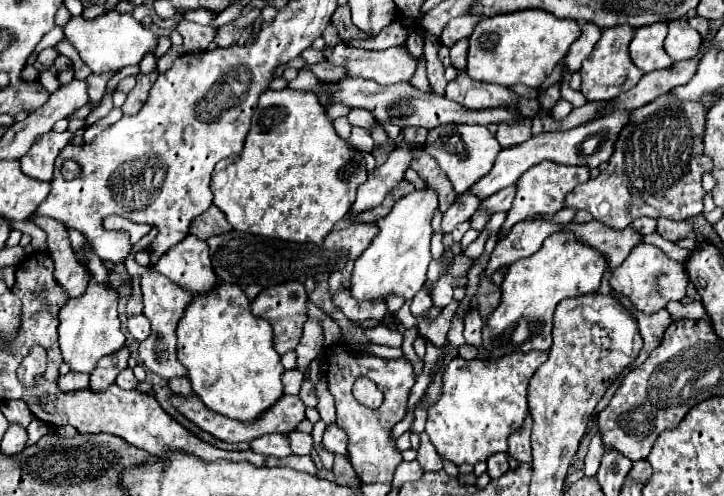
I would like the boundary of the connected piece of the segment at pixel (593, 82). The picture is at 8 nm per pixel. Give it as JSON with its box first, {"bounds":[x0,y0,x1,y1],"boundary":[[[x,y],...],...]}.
{"bounds":[580,24,644,102],"boundary":[[[628,24],[602,30],[602,38],[598,40],[596,48],[592,50],[592,54],[584,60],[584,64],[580,68],[580,74],[582,74],[580,90],[588,102],[614,100],[618,94],[622,94],[638,84],[638,80],[642,78],[644,72],[640,68],[636,68],[628,56],[628,44],[630,44],[632,36],[634,36],[634,28],[628,28]]]}

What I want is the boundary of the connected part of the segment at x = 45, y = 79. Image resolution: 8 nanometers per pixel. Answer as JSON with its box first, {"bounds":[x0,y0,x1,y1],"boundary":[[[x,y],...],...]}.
{"bounds":[38,70,60,94],"boundary":[[[44,70],[44,72],[40,74],[38,82],[40,82],[40,86],[42,86],[46,92],[50,92],[50,94],[60,88],[60,86],[58,86],[58,80],[56,80],[56,72],[50,72],[50,70]]]}

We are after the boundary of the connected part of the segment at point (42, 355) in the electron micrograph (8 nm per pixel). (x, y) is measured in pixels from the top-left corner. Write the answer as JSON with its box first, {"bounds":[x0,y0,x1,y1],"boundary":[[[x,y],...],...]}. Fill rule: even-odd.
{"bounds":[18,348,46,386],"boundary":[[[32,348],[32,352],[18,366],[18,378],[26,386],[32,386],[34,376],[42,374],[44,370],[46,370],[46,350],[44,348]]]}

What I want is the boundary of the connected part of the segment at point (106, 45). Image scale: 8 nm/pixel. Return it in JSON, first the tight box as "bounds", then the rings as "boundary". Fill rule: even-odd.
{"bounds":[64,10,158,74],"boundary":[[[116,10],[106,12],[94,20],[84,20],[82,16],[70,18],[70,22],[64,26],[64,36],[74,44],[74,48],[80,52],[80,58],[92,68],[94,74],[138,64],[146,54],[154,54],[158,46],[158,36],[152,30],[136,22],[130,14],[118,14]]]}

